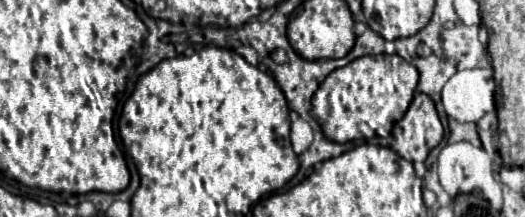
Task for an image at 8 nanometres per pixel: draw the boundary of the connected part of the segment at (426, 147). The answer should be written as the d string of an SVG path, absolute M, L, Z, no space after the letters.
M424 93L414 95L408 111L400 121L394 123L392 131L391 148L402 159L408 159L412 163L424 163L430 149L434 149L444 137L434 101Z

